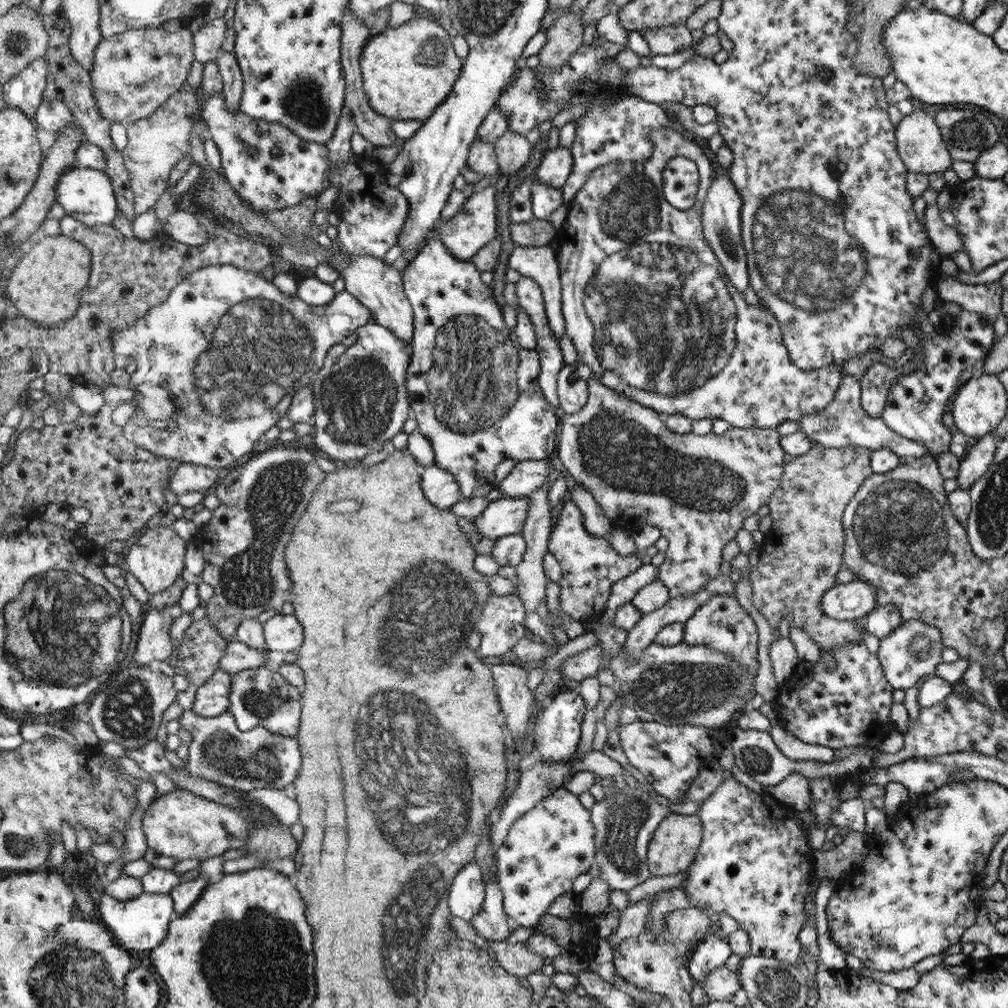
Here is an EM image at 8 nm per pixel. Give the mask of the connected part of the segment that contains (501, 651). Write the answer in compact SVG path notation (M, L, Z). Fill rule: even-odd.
M515 592L508 595L499 596L492 593L485 602L483 612L475 628L481 634L480 652L487 658L500 659L506 656L506 652L511 652L515 644L525 636L527 628L524 625L526 620L526 605Z

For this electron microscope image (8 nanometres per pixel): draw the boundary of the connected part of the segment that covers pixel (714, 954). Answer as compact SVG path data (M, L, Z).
M715 935L706 937L698 943L687 964L692 979L702 986L706 975L718 969L718 967L724 967L732 953L734 952L732 952L728 940L720 939Z

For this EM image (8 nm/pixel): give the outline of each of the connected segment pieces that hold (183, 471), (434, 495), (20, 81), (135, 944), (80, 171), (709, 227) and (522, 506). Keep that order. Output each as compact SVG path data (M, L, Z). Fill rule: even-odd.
M182 463L169 478L170 490L177 496L187 492L206 492L218 480L218 474L216 468Z
M436 462L425 468L422 487L427 500L440 510L452 510L462 500L460 487L454 476L446 469L438 467Z
M46 57L33 62L22 74L5 84L7 108L22 109L26 115L36 119L44 104L50 75L51 66Z
M107 892L101 897L101 919L120 937L125 949L129 951L152 951L162 944L168 936L171 920L176 915L170 893L148 894L142 893L140 898L124 902L114 898Z
M82 166L68 169L59 182L58 191L58 202L66 210L66 214L90 226L112 225L112 222L119 217L119 198L115 183L106 171Z
M715 174L712 179L711 188L707 192L707 200L703 206L703 234L707 243L715 252L728 280L734 282L739 290L746 290L749 285L748 267L746 266L746 251L742 243L741 233L741 208L742 199L737 188L732 184L727 174Z
M526 497L512 499L502 498L490 502L482 515L472 521L476 524L483 538L497 538L509 534L522 533L530 512Z

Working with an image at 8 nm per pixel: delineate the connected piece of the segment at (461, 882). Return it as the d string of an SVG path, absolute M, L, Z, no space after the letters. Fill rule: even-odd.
M473 861L455 874L448 897L453 916L468 921L480 913L485 899L485 881L484 872Z

